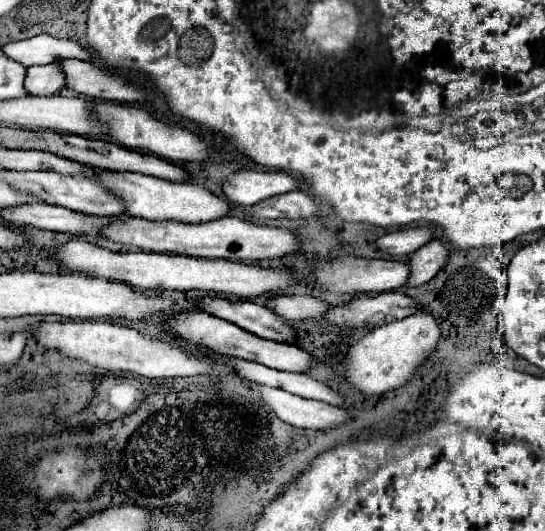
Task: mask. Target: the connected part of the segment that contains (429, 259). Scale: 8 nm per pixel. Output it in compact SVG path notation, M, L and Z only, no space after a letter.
M432 240L430 244L422 246L418 252L410 258L410 280L408 286L426 284L426 280L432 280L438 270L442 270L448 262L448 246L442 240Z

